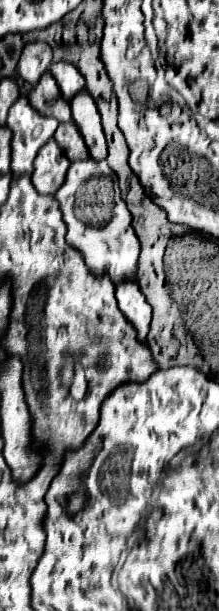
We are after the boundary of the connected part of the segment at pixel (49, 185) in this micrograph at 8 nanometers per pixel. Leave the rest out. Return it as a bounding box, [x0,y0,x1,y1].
[31,140,71,196]

